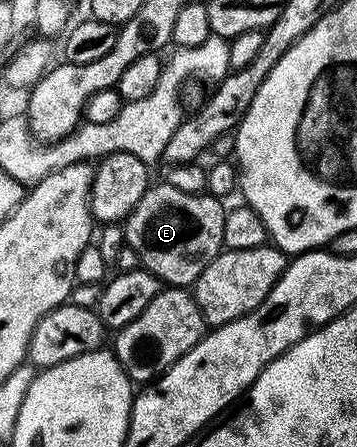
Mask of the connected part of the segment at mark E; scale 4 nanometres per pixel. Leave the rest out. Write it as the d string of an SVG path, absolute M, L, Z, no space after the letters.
M166 183L152 184L141 195L137 207L125 219L125 245L135 257L140 266L146 269L160 283L167 287L194 286L196 277L203 272L203 266L220 252L223 239L223 214L225 212L220 198L203 193L177 191L177 187Z

